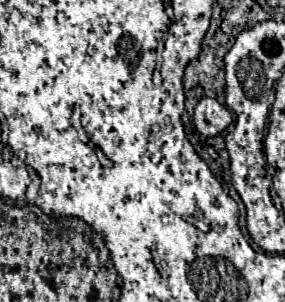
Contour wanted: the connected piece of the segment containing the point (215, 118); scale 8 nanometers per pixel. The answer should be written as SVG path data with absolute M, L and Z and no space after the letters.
M202 98L194 108L196 130L204 136L216 136L232 124L232 114L214 98Z

